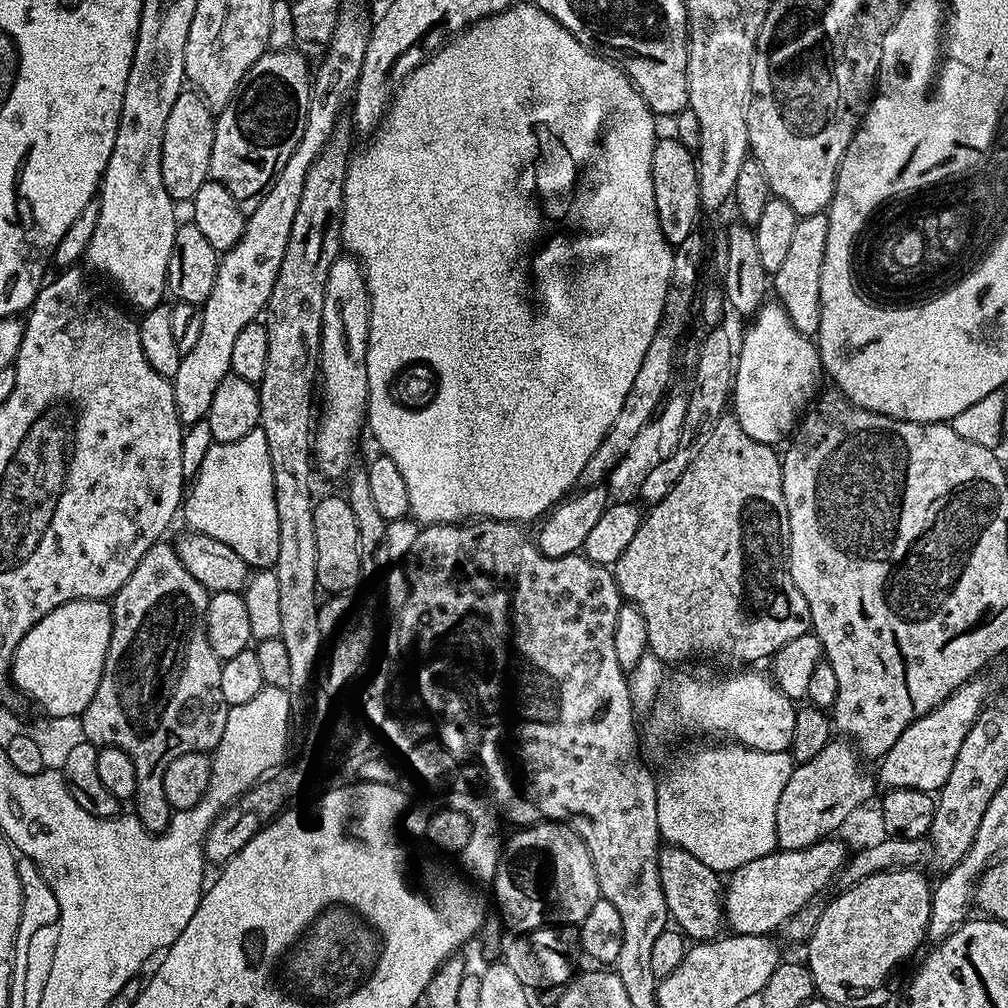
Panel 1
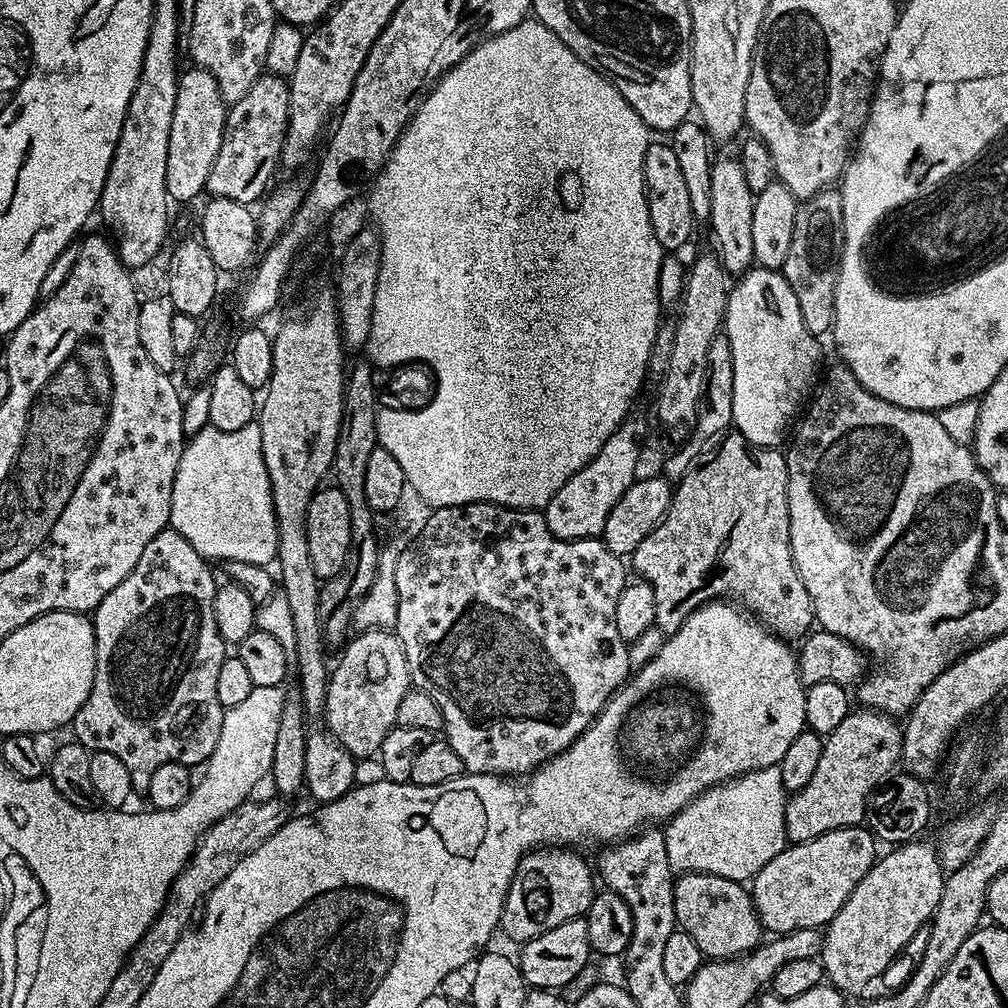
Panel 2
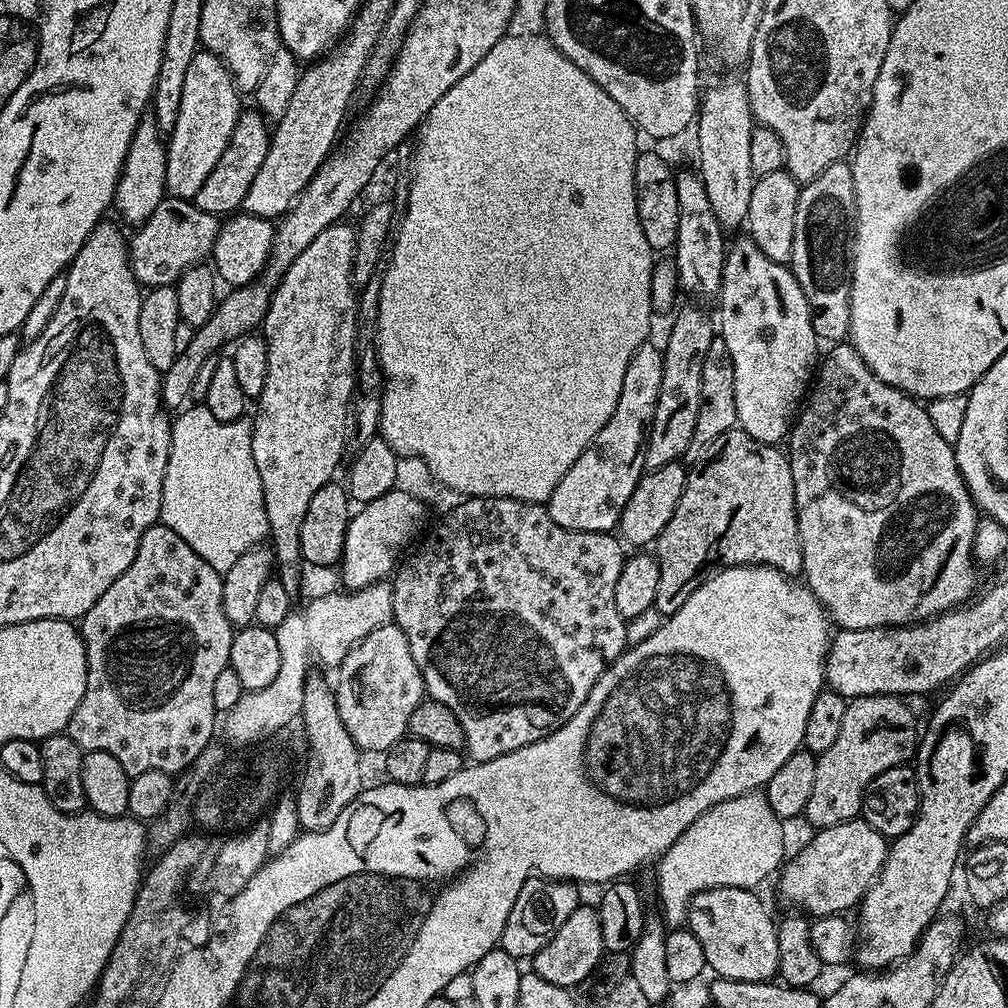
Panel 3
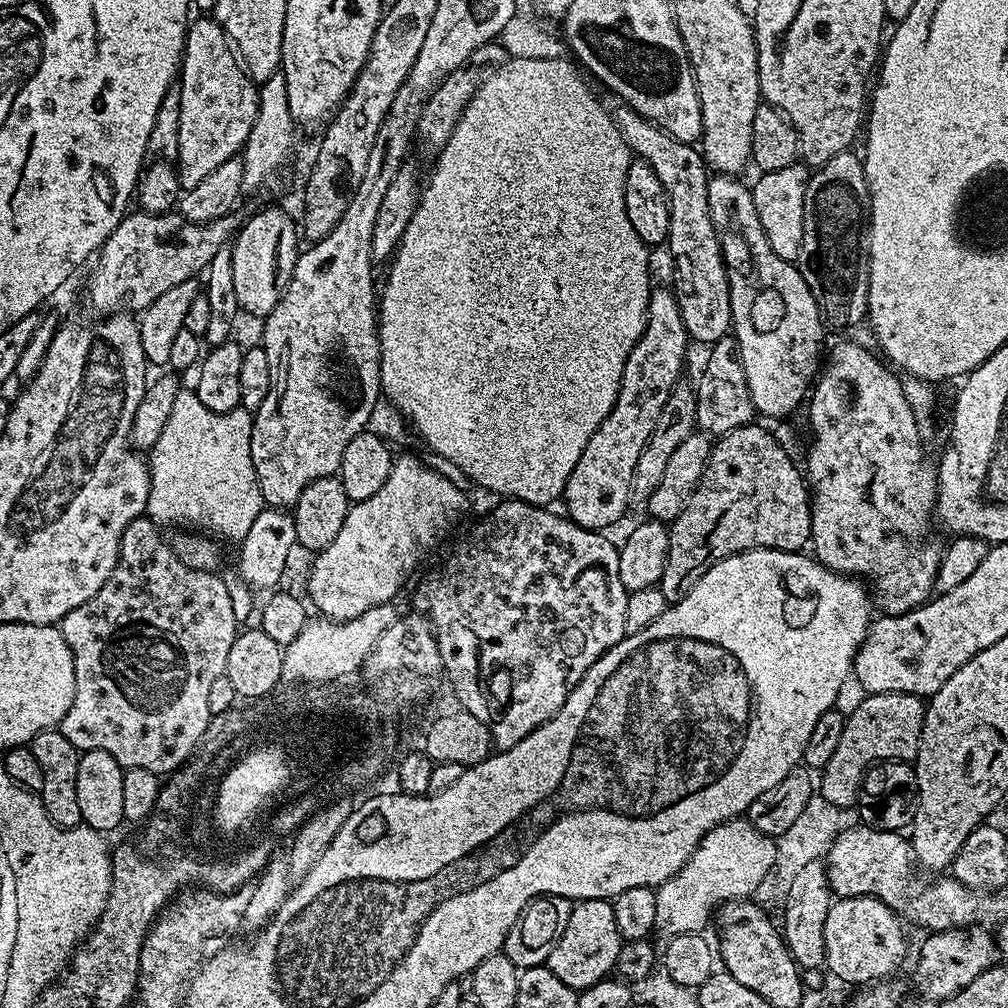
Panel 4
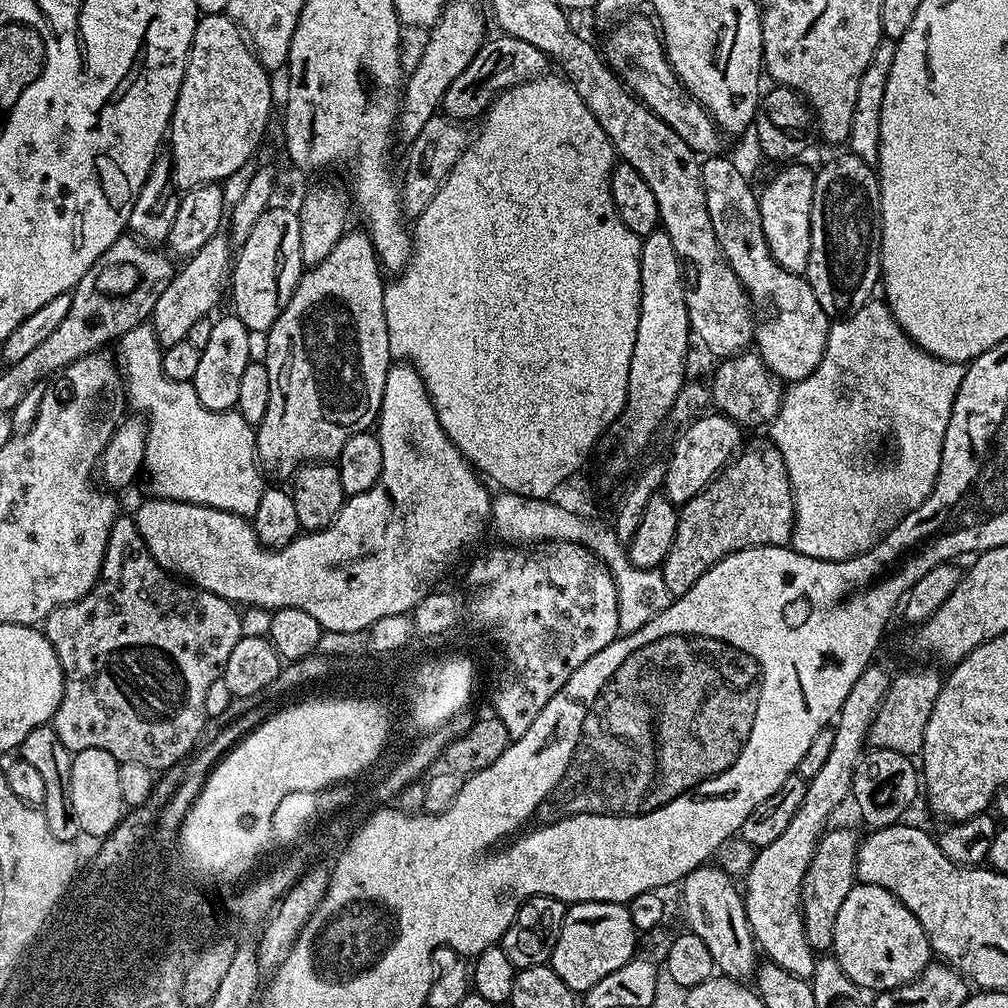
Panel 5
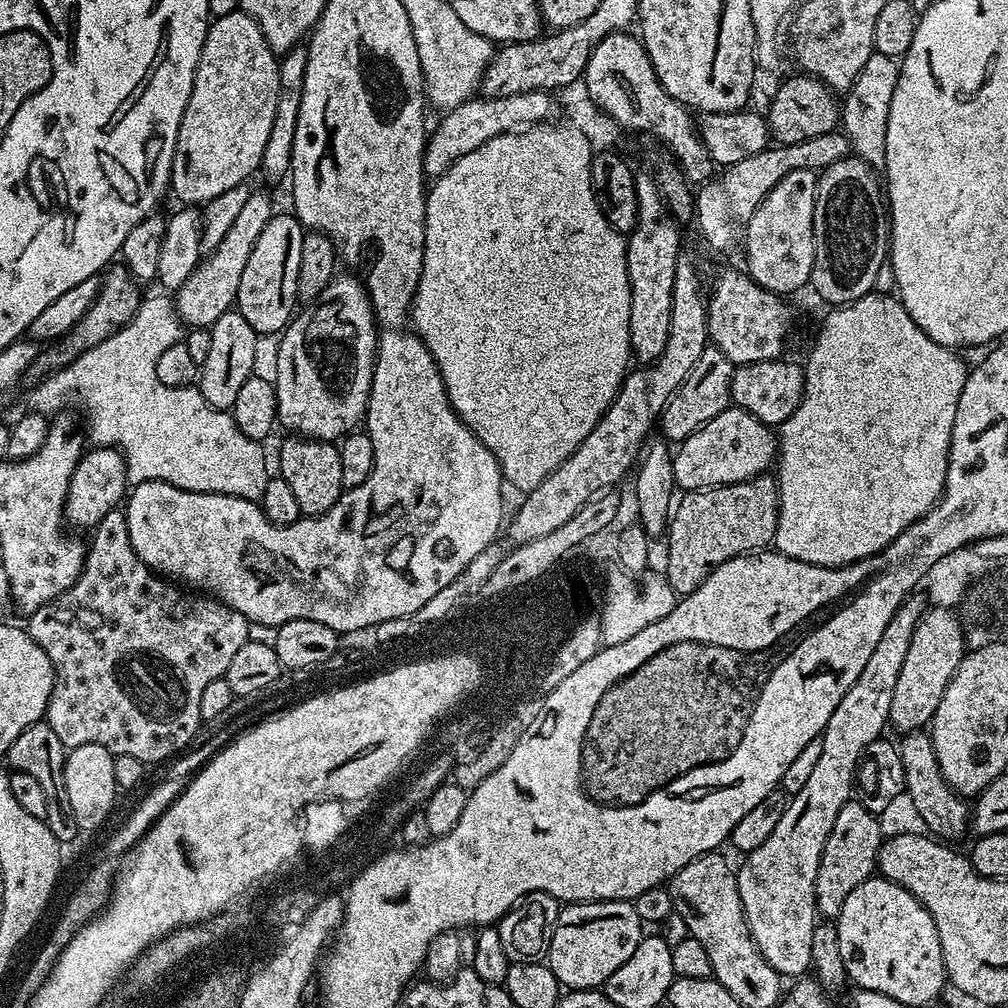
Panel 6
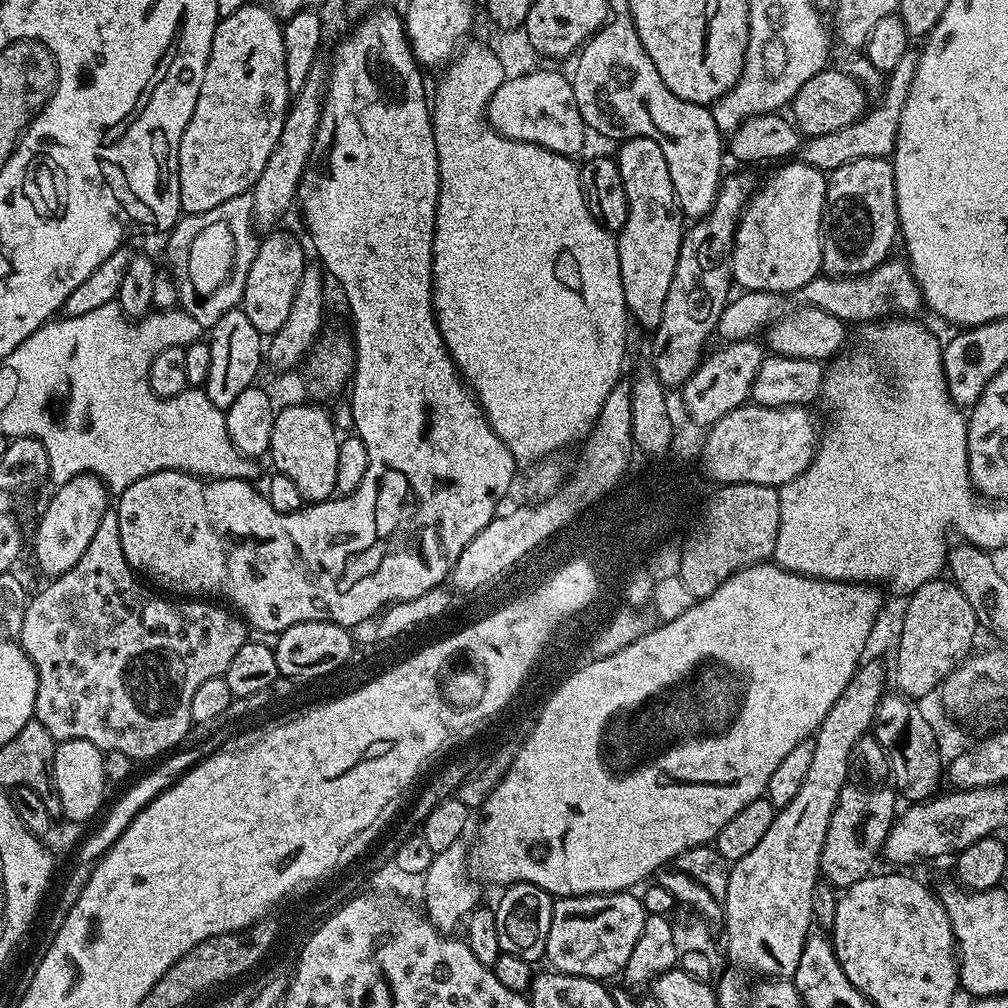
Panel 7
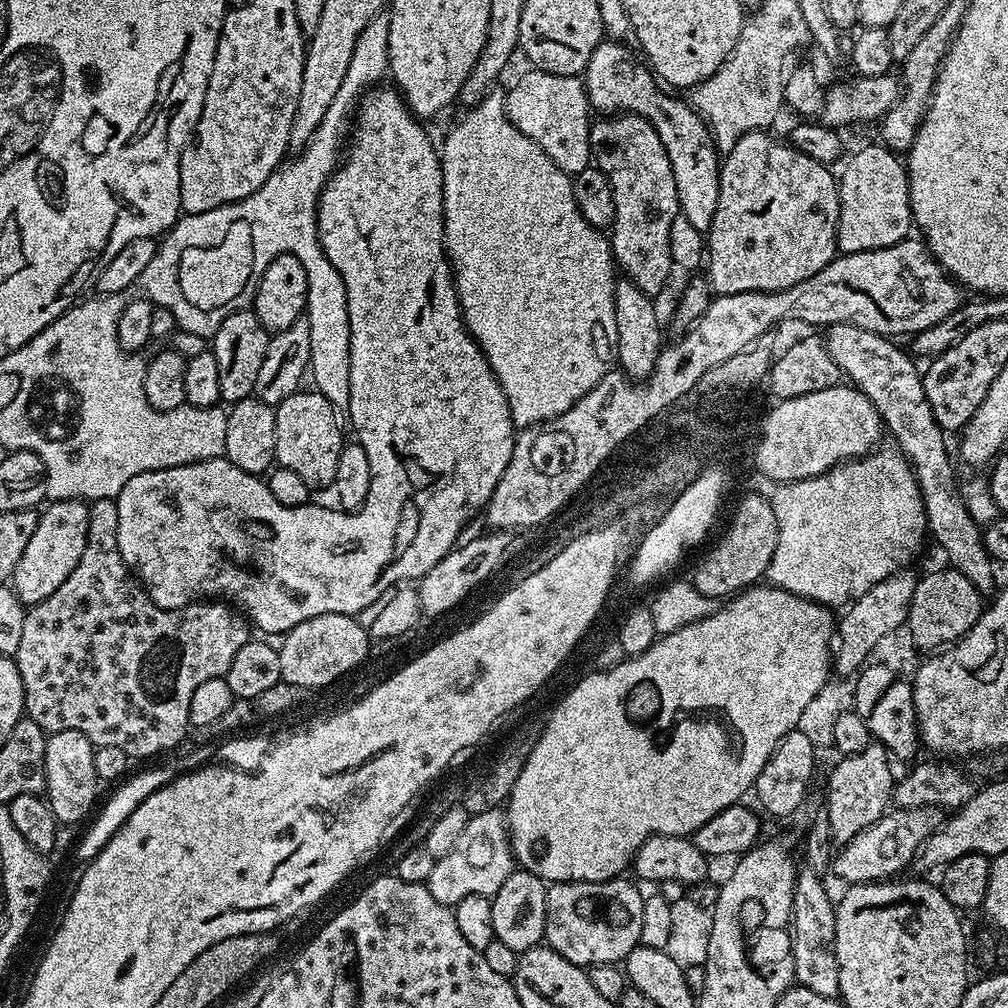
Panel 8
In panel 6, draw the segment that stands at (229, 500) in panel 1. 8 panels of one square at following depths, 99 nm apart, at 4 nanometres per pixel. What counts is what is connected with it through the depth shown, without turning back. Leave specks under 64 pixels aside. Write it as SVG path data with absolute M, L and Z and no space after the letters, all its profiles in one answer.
M141 299L140 309L133 314L128 324L123 324L118 331L114 334L110 334L110 336L102 342L98 342L93 348L86 349L73 364L67 364L60 372L52 373L51 376L39 381L39 383L35 385L36 393L32 396L33 402L36 403L34 404L35 411L43 414L55 414L72 406L68 404L81 404L81 406L84 407L85 414L88 415L88 428L86 424L87 439L91 441L93 445L102 448L119 448L120 451L123 452L126 470L128 471L129 485L135 486L147 480L157 480L158 482L166 482L171 488L181 488L182 490L190 490L191 492L217 492L218 494L237 496L238 498L246 498L247 500L259 502L262 498L262 494L266 490L266 482L270 479L268 460L264 457L265 445L261 443L261 441L246 438L246 434L242 434L242 430L238 430L238 426L233 422L231 411L210 406L206 402L206 398L201 394L199 387L171 388L170 386L162 386L162 382L158 382L158 374L156 373L158 354L164 353L170 346L181 343L181 340L182 325L180 323L180 315L176 312L173 301L171 299Z

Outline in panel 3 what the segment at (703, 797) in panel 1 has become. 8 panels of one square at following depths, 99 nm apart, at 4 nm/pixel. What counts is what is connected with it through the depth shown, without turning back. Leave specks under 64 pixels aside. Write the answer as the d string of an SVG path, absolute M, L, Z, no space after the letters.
M759 791L747 792L738 798L730 798L726 802L722 802L718 806L714 806L710 810L706 810L706 814L699 816L692 825L678 838L678 842L674 842L674 846L670 846L670 850L660 857L656 868L656 896L660 899L659 915L662 917L665 925L669 929L675 930L685 923L688 904L702 890L710 890L711 888L721 888L722 886L734 886L735 888L750 888L753 890L759 889L759 884L767 878L768 875L775 873L777 869L785 863L786 855L784 856L784 828L785 821L777 818L774 810L770 806L767 795L761 794Z

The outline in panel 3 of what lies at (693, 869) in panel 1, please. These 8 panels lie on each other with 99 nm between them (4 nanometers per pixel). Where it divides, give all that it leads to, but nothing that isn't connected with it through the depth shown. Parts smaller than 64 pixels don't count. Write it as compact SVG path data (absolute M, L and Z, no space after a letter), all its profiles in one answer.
M722 886L721 888L711 888L710 890L702 890L688 904L686 913L686 927L688 931L694 934L694 938L698 938L698 943L702 945L702 951L706 953L706 962L711 971L716 971L715 975L722 980L741 980L742 982L762 982L763 980L771 981L778 973L778 934L776 933L777 921L772 920L772 916L768 913L768 908L762 901L756 897L757 893L750 888L735 888L734 886Z

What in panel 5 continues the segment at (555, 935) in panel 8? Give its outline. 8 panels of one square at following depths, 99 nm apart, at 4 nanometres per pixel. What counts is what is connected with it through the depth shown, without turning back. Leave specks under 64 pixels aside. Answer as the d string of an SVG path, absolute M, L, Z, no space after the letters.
M597 900L568 904L562 930L558 934L558 942L552 951L550 966L556 971L558 978L562 978L562 982L566 982L566 986L570 986L573 992L583 994L590 990L590 986L594 986L594 982L602 982L602 978L614 974L614 970L626 966L626 962L637 955L636 939L638 933L634 922L630 922L630 914L625 905Z

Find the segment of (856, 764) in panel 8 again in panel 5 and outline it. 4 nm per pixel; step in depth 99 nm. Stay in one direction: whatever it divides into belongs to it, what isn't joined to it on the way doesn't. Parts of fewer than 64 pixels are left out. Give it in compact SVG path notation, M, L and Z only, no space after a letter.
M829 827L816 844L810 858L806 876L802 878L800 891L800 913L806 930L806 942L816 954L824 954L831 949L834 942L834 922L838 922L838 910L846 902L846 894L857 883L856 851L860 849L861 837L856 836L852 828Z

